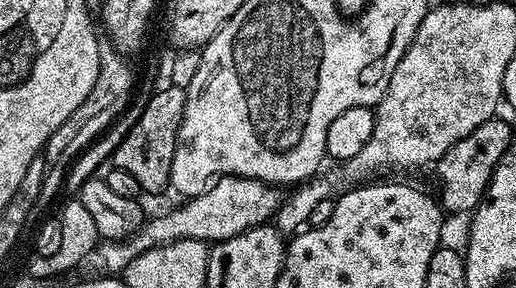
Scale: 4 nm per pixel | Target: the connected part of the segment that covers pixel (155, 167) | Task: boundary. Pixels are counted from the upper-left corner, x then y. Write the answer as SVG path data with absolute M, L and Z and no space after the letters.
M165 85L165 88L154 90L148 96L142 115L122 139L122 143L114 149L111 156L112 166L131 173L135 181L139 181L142 192L157 195L169 187L171 177L171 161L175 161L175 145L179 137L179 129L183 125L183 109L187 105L185 88Z

